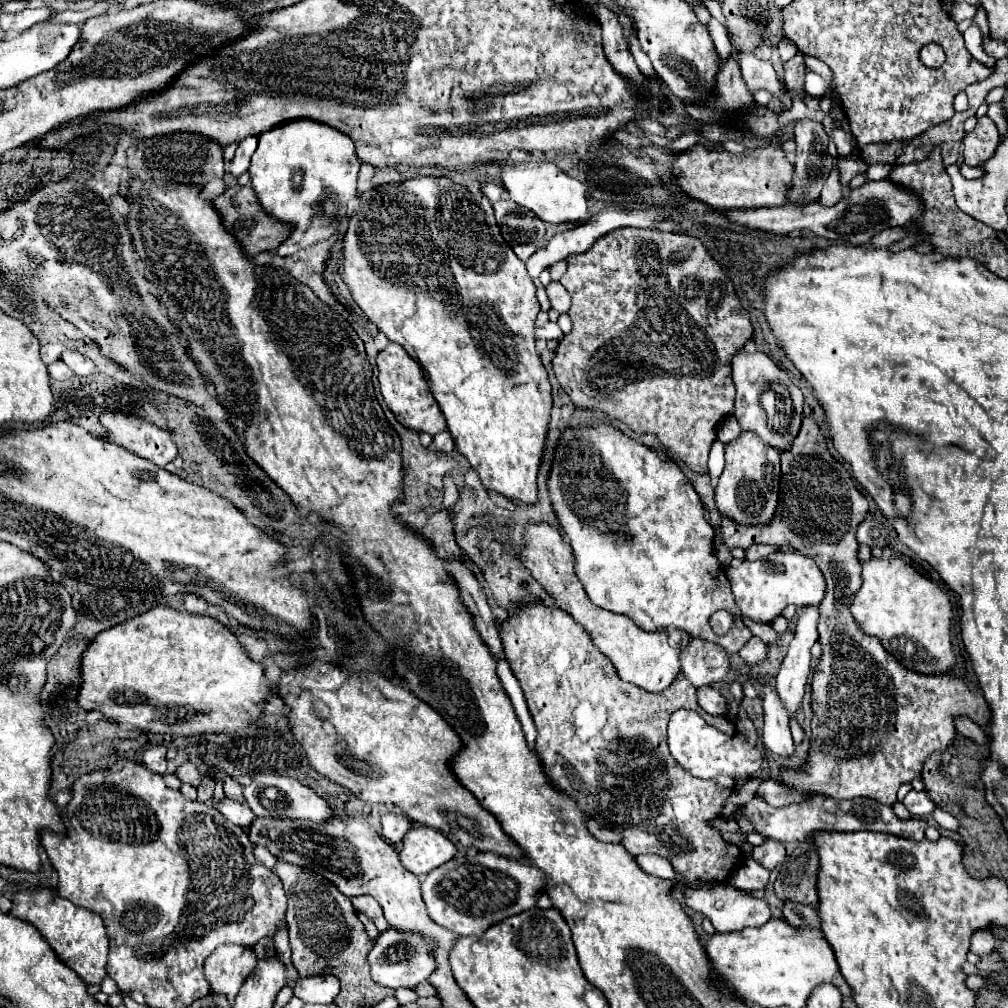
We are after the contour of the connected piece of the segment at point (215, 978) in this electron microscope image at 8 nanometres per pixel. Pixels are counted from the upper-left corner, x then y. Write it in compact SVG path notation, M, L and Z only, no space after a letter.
M224 944L206 958L204 976L210 982L212 992L224 992L232 1002L246 976L256 968L256 962L258 958L252 948Z

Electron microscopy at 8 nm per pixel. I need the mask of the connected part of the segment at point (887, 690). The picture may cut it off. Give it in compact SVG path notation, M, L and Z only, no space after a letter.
M804 416L802 426L792 442L788 452L780 452L782 474L780 474L780 500L776 516L764 526L746 526L736 524L734 520L724 518L720 534L728 548L748 548L752 544L772 544L772 546L792 546L794 550L810 556L824 580L826 594L820 602L820 622L818 622L818 642L822 644L820 662L812 674L812 736L810 750L804 768L780 768L780 784L790 790L804 792L810 796L828 796L836 800L848 800L856 796L878 800L880 804L892 806L896 802L896 792L902 782L910 782L920 776L926 756L932 752L948 748L952 744L956 728L954 716L968 716L978 726L988 728L988 704L980 692L972 692L958 676L944 672L948 676L918 676L916 672L904 670L900 662L888 654L880 640L866 636L856 628L856 622L850 614L850 596L862 584L862 568L858 560L858 542L856 528L868 512L868 500L856 488L850 470L838 462L826 446L826 438L820 434L820 428L814 418Z

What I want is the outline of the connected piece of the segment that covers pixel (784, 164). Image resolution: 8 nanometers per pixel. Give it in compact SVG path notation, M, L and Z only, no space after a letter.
M778 136L764 148L746 150L742 154L708 150L702 144L680 152L672 162L672 180L692 200L712 208L764 208L786 204L786 190L792 180L794 166L782 150Z

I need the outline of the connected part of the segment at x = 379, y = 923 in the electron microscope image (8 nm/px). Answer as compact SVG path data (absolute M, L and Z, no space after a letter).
M356 896L356 898L352 898L352 904L354 904L356 910L364 912L368 918L374 920L374 924L376 924L376 928L378 928L380 934L390 928L388 922L384 920L384 914L382 914L380 904L376 904L376 900L372 900L372 896Z

